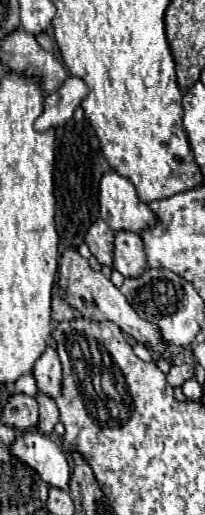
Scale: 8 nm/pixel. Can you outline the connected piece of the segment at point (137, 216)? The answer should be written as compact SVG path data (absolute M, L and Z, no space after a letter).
M107 171L101 177L99 215L113 231L125 229L133 233L141 233L155 219L155 213L139 201L133 183L115 171Z

